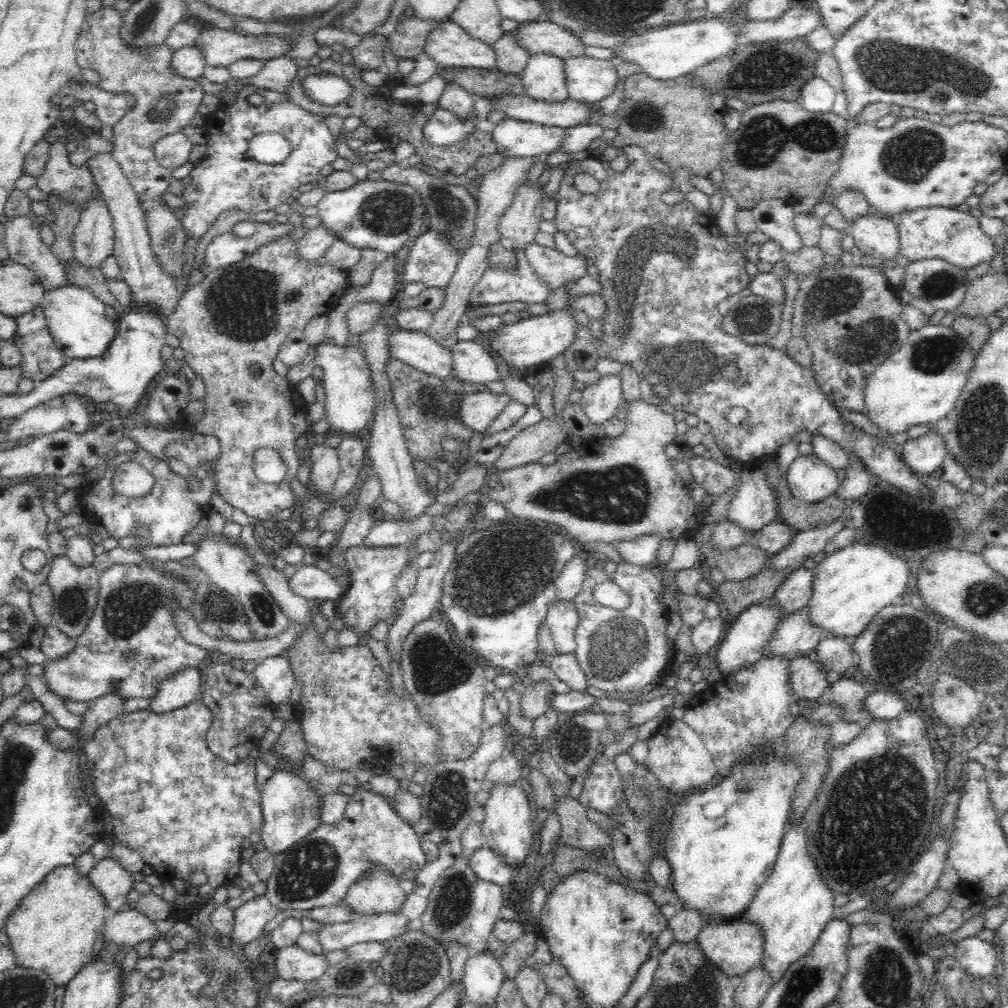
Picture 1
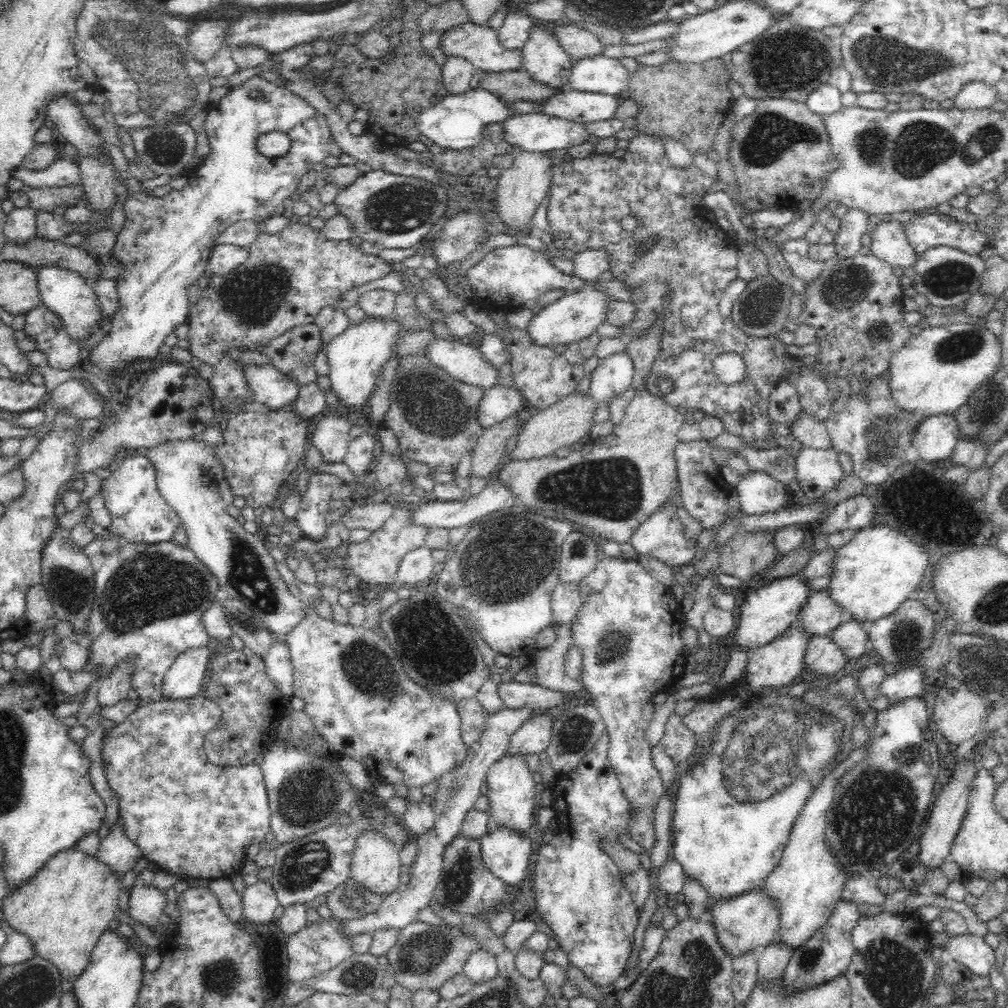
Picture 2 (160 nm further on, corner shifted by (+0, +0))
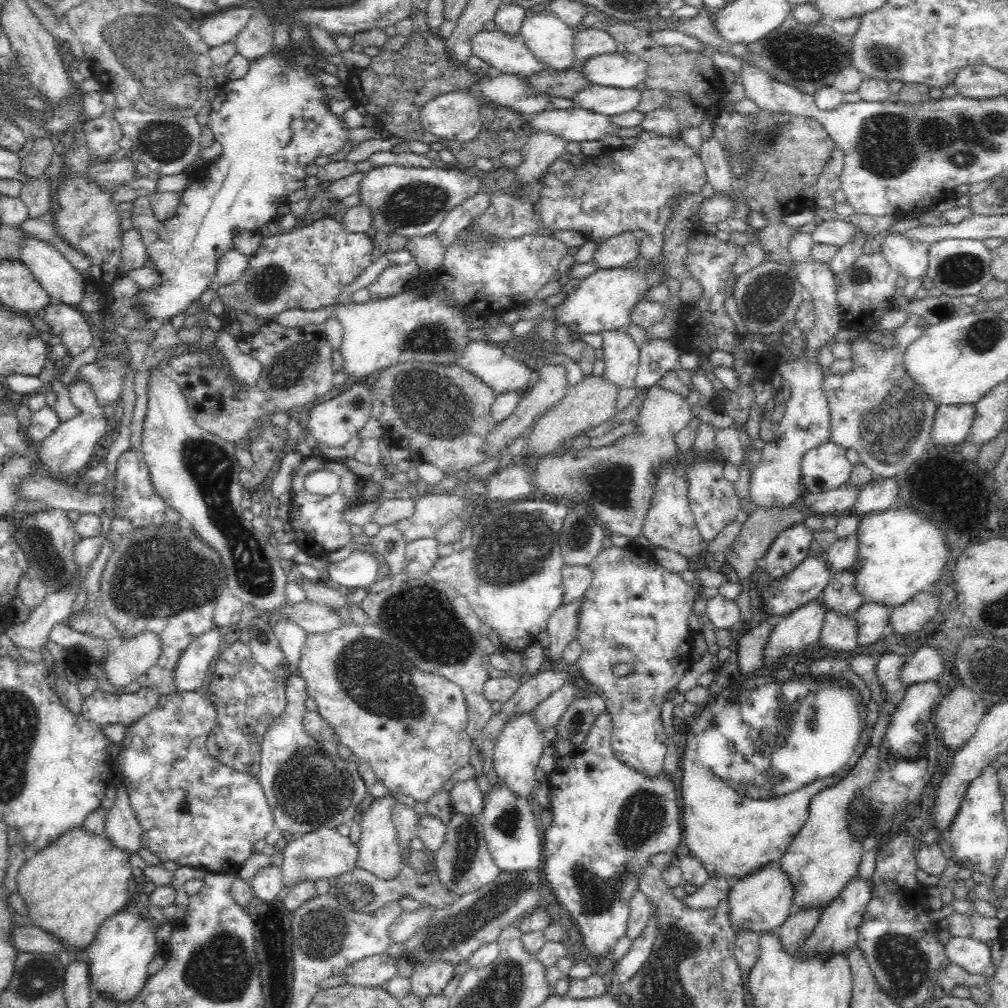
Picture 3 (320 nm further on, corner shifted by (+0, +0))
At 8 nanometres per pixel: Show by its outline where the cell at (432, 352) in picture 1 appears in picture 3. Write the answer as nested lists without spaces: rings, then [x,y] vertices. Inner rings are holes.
[[[486,340],[468,343],[456,362],[493,388],[498,395],[506,391],[523,393],[535,378],[535,371],[526,362],[504,352],[501,345]]]

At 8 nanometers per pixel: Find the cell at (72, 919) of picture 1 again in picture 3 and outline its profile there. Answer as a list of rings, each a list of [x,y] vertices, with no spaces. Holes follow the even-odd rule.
[[[83,826],[70,828],[62,832],[56,840],[28,857],[18,870],[17,883],[19,895],[28,906],[29,916],[34,925],[55,934],[65,946],[86,948],[98,932],[100,925],[112,914],[124,908],[129,901],[128,881],[132,878],[130,854],[118,848],[103,833],[95,834]]]

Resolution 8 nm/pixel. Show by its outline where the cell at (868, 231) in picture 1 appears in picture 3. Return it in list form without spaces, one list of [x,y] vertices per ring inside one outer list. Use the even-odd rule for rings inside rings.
[[[888,233],[881,241],[881,253],[899,276],[918,279],[927,274],[929,258],[928,245],[910,240],[898,233]]]

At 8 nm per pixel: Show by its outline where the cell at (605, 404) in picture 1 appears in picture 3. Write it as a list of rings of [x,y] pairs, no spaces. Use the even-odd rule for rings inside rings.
[[[622,329],[603,330],[600,332],[603,342],[603,377],[616,383],[619,388],[632,390],[638,374],[639,347],[632,336]]]

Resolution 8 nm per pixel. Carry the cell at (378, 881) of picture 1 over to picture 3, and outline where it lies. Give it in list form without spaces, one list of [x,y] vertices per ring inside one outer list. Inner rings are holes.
[[[388,792],[384,796],[375,798],[368,810],[358,817],[361,835],[357,843],[357,866],[386,880],[398,876],[400,872],[397,828],[393,823],[393,808],[396,803],[398,803],[396,793]]]

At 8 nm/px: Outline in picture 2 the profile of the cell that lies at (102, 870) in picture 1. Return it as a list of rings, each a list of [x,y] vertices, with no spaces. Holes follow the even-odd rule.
[[[118,814],[108,834],[101,838],[95,855],[100,862],[108,865],[117,874],[124,874],[134,869],[136,862],[143,857],[143,852],[128,838],[122,817]]]

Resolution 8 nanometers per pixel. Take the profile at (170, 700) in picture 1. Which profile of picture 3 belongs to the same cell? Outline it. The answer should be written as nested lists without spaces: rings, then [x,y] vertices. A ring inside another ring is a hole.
[[[213,624],[209,632],[199,635],[180,656],[174,669],[174,681],[178,691],[199,691],[212,661],[220,653],[220,643],[224,642],[225,636],[220,627]]]

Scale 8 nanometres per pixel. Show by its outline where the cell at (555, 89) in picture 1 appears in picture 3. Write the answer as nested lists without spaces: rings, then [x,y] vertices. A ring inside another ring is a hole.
[[[547,4],[532,16],[526,16],[520,30],[528,48],[550,70],[575,66],[573,44],[576,29],[547,8]]]

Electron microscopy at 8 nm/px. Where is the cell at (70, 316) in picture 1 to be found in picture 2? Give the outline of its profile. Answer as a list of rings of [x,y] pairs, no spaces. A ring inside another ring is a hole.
[[[44,264],[36,267],[37,286],[43,300],[43,305],[53,310],[62,320],[67,333],[72,338],[79,338],[79,344],[84,345],[84,338],[88,338],[92,326],[106,325],[100,315],[99,300],[94,293],[93,284],[84,279],[78,272],[68,270],[56,264]]]

